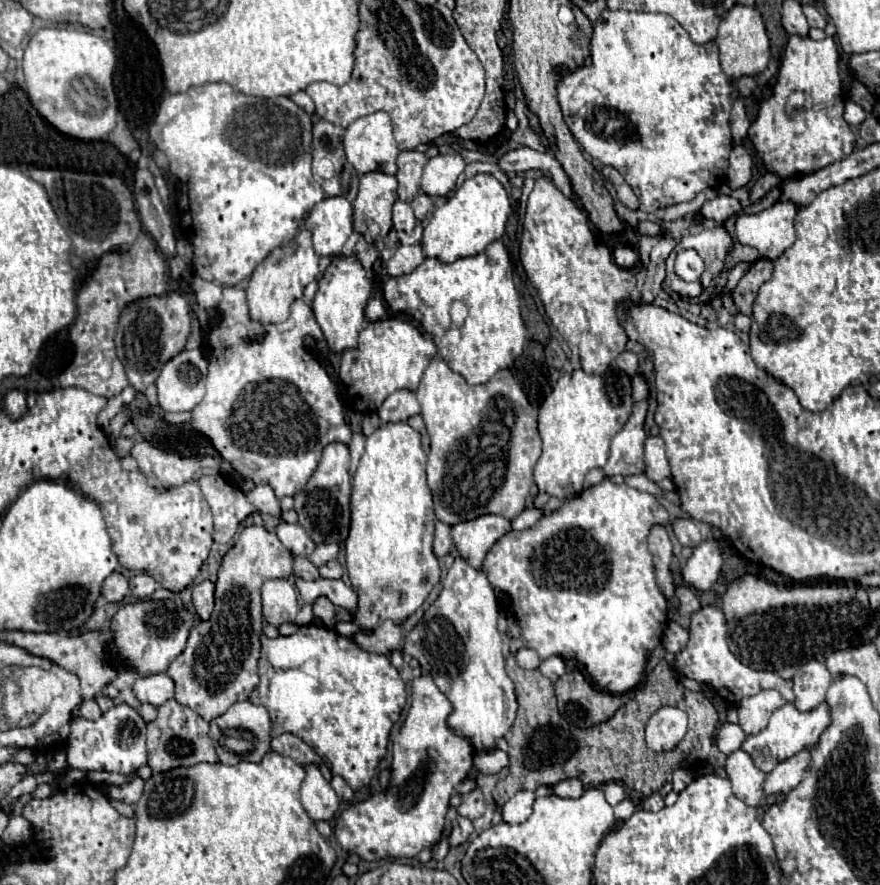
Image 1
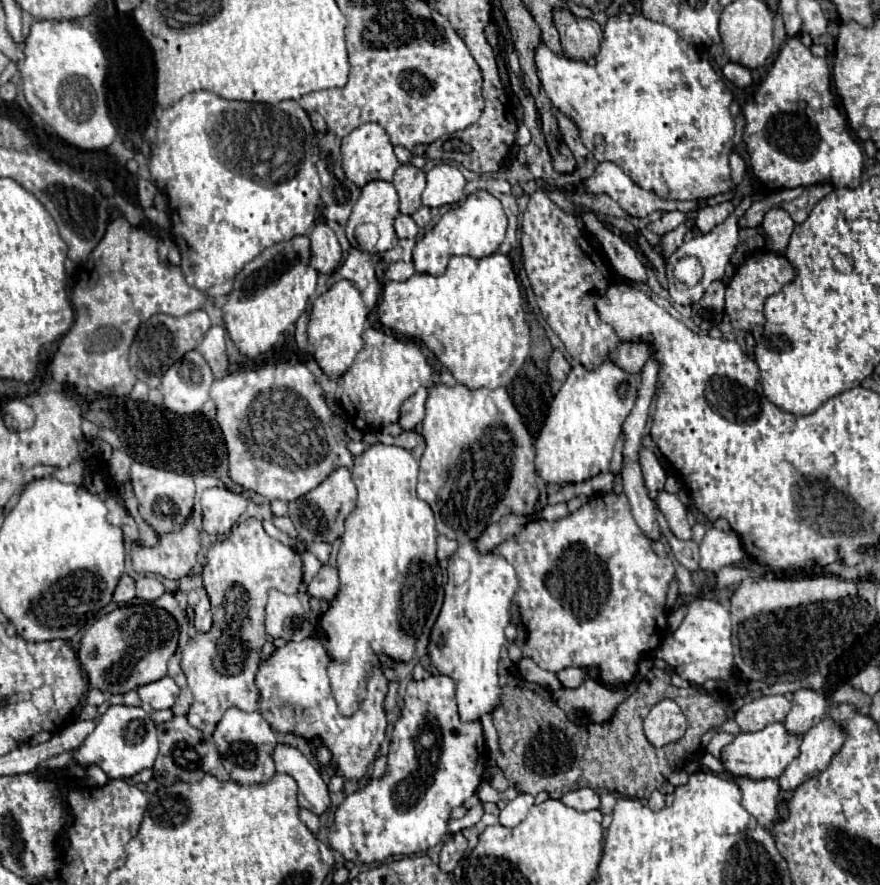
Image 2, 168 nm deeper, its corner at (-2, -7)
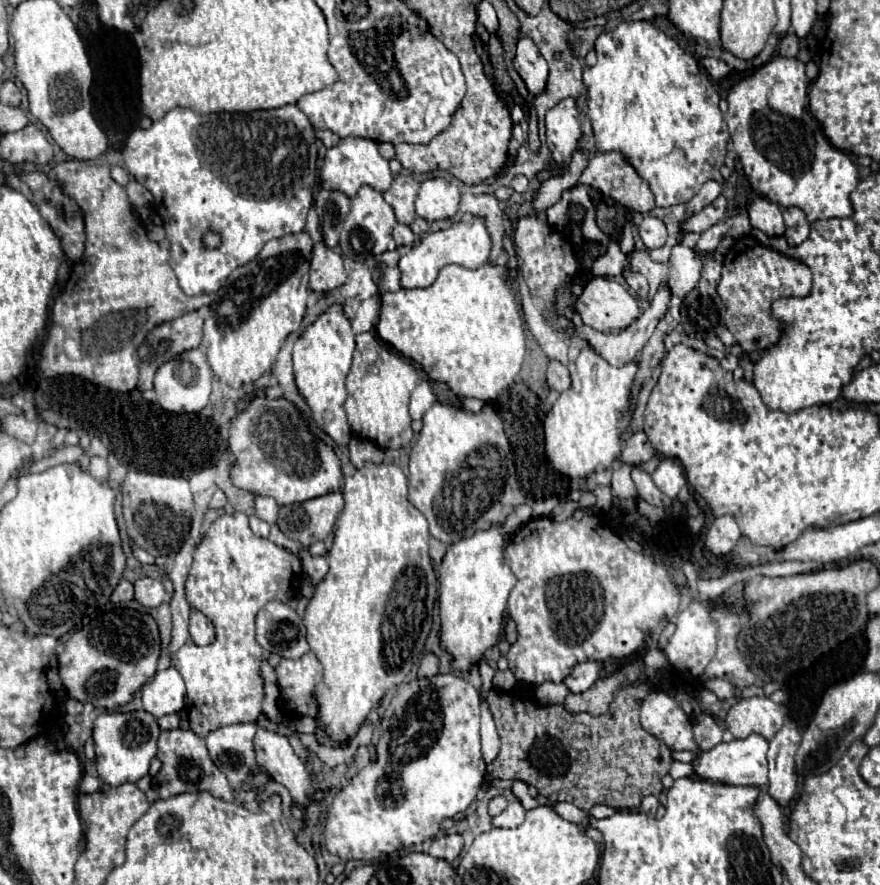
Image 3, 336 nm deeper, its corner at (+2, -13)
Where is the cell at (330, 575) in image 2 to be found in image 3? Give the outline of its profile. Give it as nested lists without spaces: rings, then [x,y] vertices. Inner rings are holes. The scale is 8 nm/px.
[[[308,549],[300,551],[300,561],[302,561],[302,567],[310,575],[310,579],[312,579],[314,585],[318,585],[324,579],[324,575],[328,573],[326,557],[314,557],[314,555],[310,555]]]

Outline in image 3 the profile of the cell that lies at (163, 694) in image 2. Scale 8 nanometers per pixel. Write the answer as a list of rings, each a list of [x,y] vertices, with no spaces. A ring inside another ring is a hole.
[[[174,667],[158,671],[142,687],[142,703],[144,709],[158,719],[182,711],[186,707],[186,687],[182,675]]]

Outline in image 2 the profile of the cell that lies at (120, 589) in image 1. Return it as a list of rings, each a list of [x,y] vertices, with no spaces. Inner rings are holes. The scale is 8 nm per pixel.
[[[122,575],[118,585],[116,585],[116,591],[114,591],[114,601],[116,603],[130,603],[132,599],[136,597],[136,591],[134,591],[134,579],[130,575]]]

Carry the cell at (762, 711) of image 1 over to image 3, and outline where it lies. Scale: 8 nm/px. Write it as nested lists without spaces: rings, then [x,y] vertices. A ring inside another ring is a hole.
[[[768,697],[740,699],[726,713],[726,727],[736,739],[744,739],[752,733],[762,735],[770,741],[784,723],[786,711],[782,705],[770,701]]]

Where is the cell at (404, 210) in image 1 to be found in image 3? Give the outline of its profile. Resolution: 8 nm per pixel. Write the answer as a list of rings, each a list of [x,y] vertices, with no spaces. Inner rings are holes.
[[[396,225],[394,227],[394,241],[396,241],[396,245],[400,247],[400,245],[406,245],[406,247],[410,247],[412,245],[412,241],[414,241],[414,233],[412,233],[412,229],[408,227],[408,225]]]

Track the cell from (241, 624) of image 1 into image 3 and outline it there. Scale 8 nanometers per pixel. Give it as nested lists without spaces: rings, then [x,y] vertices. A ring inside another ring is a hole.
[[[224,513],[206,531],[204,539],[194,551],[194,563],[186,579],[186,599],[192,609],[204,613],[214,623],[216,641],[208,647],[198,647],[198,645],[180,647],[180,651],[172,661],[172,665],[180,671],[180,675],[186,681],[186,709],[190,717],[190,729],[196,735],[206,737],[210,731],[214,731],[220,725],[254,723],[262,713],[262,701],[264,701],[264,679],[260,675],[262,647],[254,637],[252,623],[260,607],[264,607],[264,603],[272,599],[288,601],[290,597],[294,597],[300,587],[300,575],[302,575],[302,563],[298,555],[286,551],[284,547],[274,545],[268,539],[254,535],[248,527],[248,517],[244,513]]]

